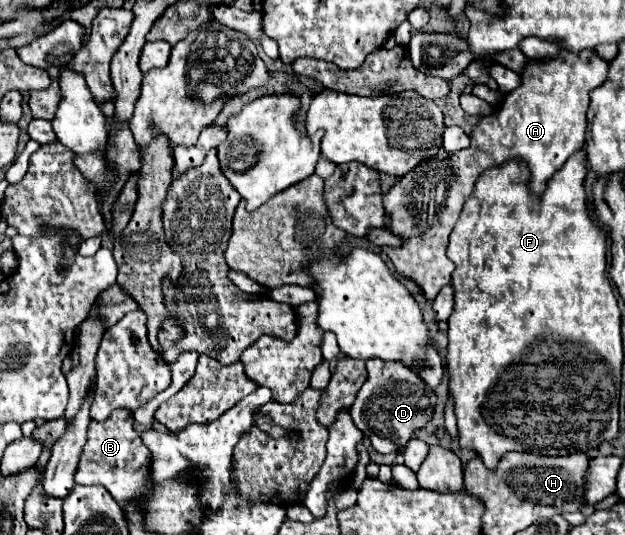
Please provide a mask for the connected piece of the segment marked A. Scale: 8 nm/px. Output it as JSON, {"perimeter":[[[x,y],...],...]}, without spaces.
{"perimeter":[[[559,46],[559,52],[555,56],[545,56],[545,58],[529,58],[525,62],[525,68],[521,72],[521,82],[515,90],[503,96],[499,106],[495,106],[495,112],[489,116],[483,116],[479,124],[471,132],[471,146],[465,150],[459,150],[455,154],[447,154],[445,150],[439,150],[439,154],[431,160],[425,160],[403,176],[399,184],[395,184],[389,194],[383,196],[383,204],[387,208],[387,214],[391,216],[391,232],[395,236],[403,238],[401,248],[383,248],[385,254],[391,258],[397,274],[415,280],[425,296],[433,300],[441,286],[451,284],[451,274],[453,274],[453,264],[447,258],[445,250],[449,244],[449,234],[459,218],[459,212],[465,204],[465,200],[473,192],[473,184],[477,176],[491,166],[503,164],[505,160],[511,158],[523,158],[527,166],[531,168],[531,190],[535,194],[541,194],[545,190],[547,180],[565,164],[565,160],[581,150],[585,146],[585,130],[587,130],[587,108],[589,108],[589,92],[597,86],[601,86],[607,80],[607,70],[609,62],[601,58],[595,50],[581,50],[581,52],[571,52]]]}

